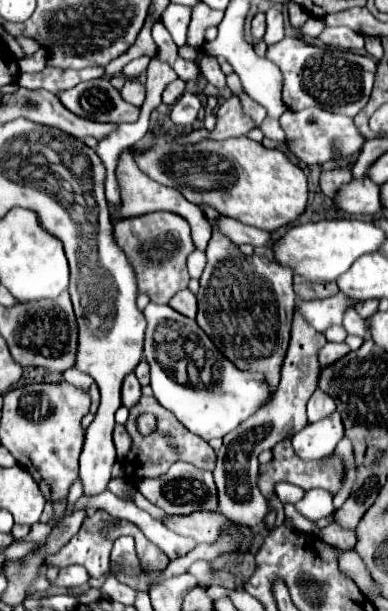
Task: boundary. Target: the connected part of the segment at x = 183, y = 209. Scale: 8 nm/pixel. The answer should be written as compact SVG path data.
M125 151L121 155L121 161L119 161L119 167L117 167L117 179L119 179L119 185L121 185L121 199L123 199L123 205L119 209L119 217L135 217L135 215L141 215L141 213L151 213L151 211L171 211L171 213L177 213L181 215L189 225L191 225L191 237L193 237L193 243L199 251L205 251L209 239L211 239L211 225L203 213L203 209L199 205L193 205L189 203L177 189L173 187L165 187L153 179L149 179L145 173L139 171L139 167L135 165L135 161L131 159L129 151Z

